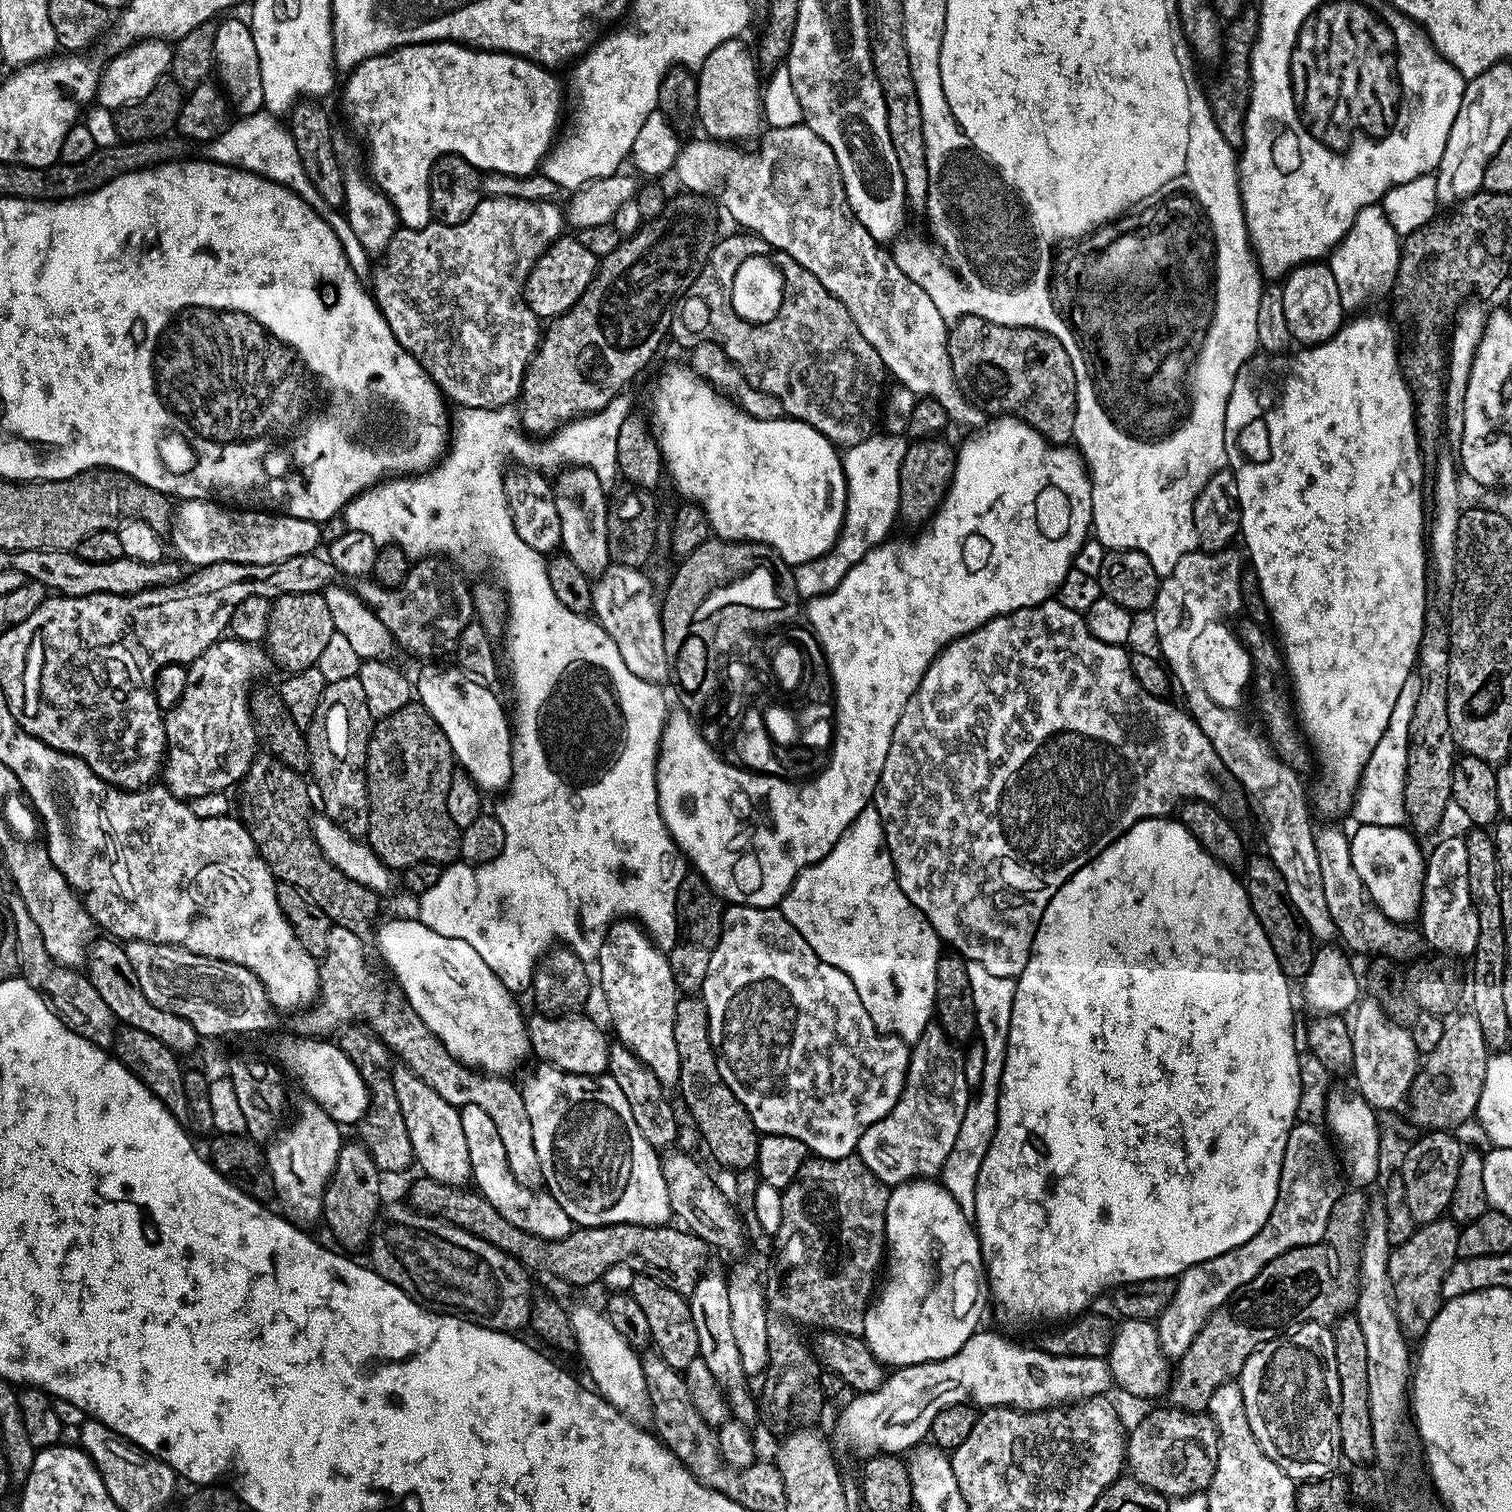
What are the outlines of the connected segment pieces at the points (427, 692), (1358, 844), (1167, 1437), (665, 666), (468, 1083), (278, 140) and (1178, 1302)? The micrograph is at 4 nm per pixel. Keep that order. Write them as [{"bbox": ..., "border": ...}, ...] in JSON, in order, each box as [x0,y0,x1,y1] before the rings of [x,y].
[{"bbox":[414,668,514,793],"border":[[[424,668],[420,677],[414,680],[414,692],[418,702],[431,716],[436,719],[436,725],[446,734],[448,745],[452,748],[455,763],[469,778],[475,782],[481,793],[503,793],[512,783],[512,746],[514,732],[510,727],[510,716],[504,713],[498,697],[492,693],[493,689],[487,684],[479,684],[473,676],[469,676],[463,668]]]},{"bbox":[1350,825,1426,922],"border":[[[1359,825],[1350,836],[1350,858],[1360,881],[1373,904],[1382,915],[1397,922],[1412,922],[1420,915],[1420,900],[1424,897],[1426,856],[1420,853],[1421,842],[1407,827]]]},{"bbox":[1126,1406,1220,1498],"border":[[[1171,1406],[1160,1408],[1149,1416],[1144,1416],[1136,1424],[1136,1429],[1126,1436],[1126,1464],[1131,1475],[1141,1480],[1146,1486],[1164,1493],[1169,1498],[1189,1496],[1192,1493],[1203,1493],[1214,1474],[1214,1466],[1218,1458],[1220,1435],[1216,1423],[1207,1414],[1186,1412]]]},{"bbox":[592,563,670,685],"border":[[[613,563],[604,571],[592,586],[592,612],[595,619],[610,634],[610,638],[618,646],[618,654],[638,678],[648,680],[652,684],[663,685],[664,679],[670,676],[670,653],[666,639],[666,620],[662,615],[662,604],[656,601],[656,592],[650,581],[644,577],[645,573],[638,568],[627,568],[625,564]]]},{"bbox":[300,924,542,1186],"border":[[[333,924],[330,946],[319,961],[320,994],[314,1006],[303,1013],[305,1016],[300,1020],[301,1026],[310,1034],[332,1034],[349,1022],[364,1023],[387,1046],[393,1057],[400,1056],[396,1057],[399,1063],[414,1070],[414,1074],[422,1078],[426,1086],[434,1086],[434,1090],[438,1090],[446,1102],[459,1109],[465,1104],[482,1106],[482,1110],[486,1110],[486,1114],[490,1114],[498,1126],[498,1138],[502,1138],[502,1146],[506,1146],[506,1158],[518,1182],[525,1186],[539,1185],[542,1180],[540,1163],[534,1148],[534,1130],[526,1110],[525,1093],[520,1093],[508,1081],[507,1075],[477,1070],[450,1055],[442,1041],[428,1029],[426,1022],[414,1014],[403,992],[395,987],[387,988],[382,981],[376,980],[368,965],[364,939],[361,933],[341,924]]]},{"bbox":[207,110,328,213],"border":[[[267,110],[252,116],[240,116],[237,121],[237,124],[235,121],[231,125],[229,131],[207,145],[207,159],[216,164],[228,164],[231,168],[241,168],[264,176],[267,180],[286,186],[291,192],[297,192],[315,212],[327,213],[328,203],[324,201],[322,194],[318,194],[318,190],[314,190],[314,182],[310,182],[310,178],[306,176],[306,170],[298,158],[298,146],[294,146],[294,138],[285,121]]]},{"bbox":[1156,1122,1342,1357],"border":[[[1297,1122],[1290,1130],[1290,1138],[1286,1138],[1286,1154],[1282,1158],[1278,1198],[1262,1230],[1258,1230],[1250,1242],[1242,1242],[1242,1246],[1226,1250],[1226,1254],[1218,1254],[1218,1258],[1210,1258],[1180,1273],[1174,1298],[1156,1324],[1160,1349],[1165,1356],[1180,1357],[1190,1342],[1194,1342],[1210,1314],[1221,1308],[1239,1288],[1246,1286],[1246,1282],[1263,1272],[1267,1264],[1274,1262],[1274,1258],[1287,1252],[1303,1250],[1324,1237],[1330,1210],[1334,1210],[1334,1202],[1338,1202],[1342,1195],[1342,1172],[1329,1133],[1321,1125],[1320,1128],[1316,1124]]]}]

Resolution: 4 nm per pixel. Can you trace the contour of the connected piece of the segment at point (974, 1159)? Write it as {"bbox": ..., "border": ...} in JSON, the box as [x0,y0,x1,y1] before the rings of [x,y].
{"bbox":[942,976,1016,1214],"border":[[[988,976],[988,996],[992,999],[992,1028],[984,1032],[984,1070],[980,1076],[980,1093],[971,1097],[966,1118],[962,1118],[962,1130],[958,1130],[958,1138],[954,1142],[954,1150],[950,1150],[950,1158],[946,1158],[944,1171],[942,1173],[942,1183],[956,1202],[960,1204],[961,1210],[969,1214],[975,1213],[974,1194],[978,1186],[978,1170],[982,1170],[982,1158],[986,1158],[986,1150],[990,1150],[990,1142],[996,1133],[998,1126],[998,1098],[1000,1097],[1000,1083],[1004,1073],[1004,1055],[1008,1045],[1008,1031],[1010,1030],[1010,1014],[1014,1004],[1014,994],[1016,993],[1016,982],[1013,978],[998,978]]]}

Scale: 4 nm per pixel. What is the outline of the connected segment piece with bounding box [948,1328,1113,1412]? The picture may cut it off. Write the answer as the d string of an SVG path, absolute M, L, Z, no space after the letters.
M986 1328L977 1329L977 1332L966 1340L962 1349L948 1358L948 1364L976 1364L976 1368L980 1368L980 1408L1013 1407L1017 1411L1043 1411L1049 1406L1079 1403L1090 1397L1105 1395L1110 1392L1109 1388L1113 1383L1112 1373L1105 1357L1050 1354L1038 1346L1018 1344Z

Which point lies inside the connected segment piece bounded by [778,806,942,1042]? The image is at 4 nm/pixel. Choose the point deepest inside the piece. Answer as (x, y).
(850, 906)

